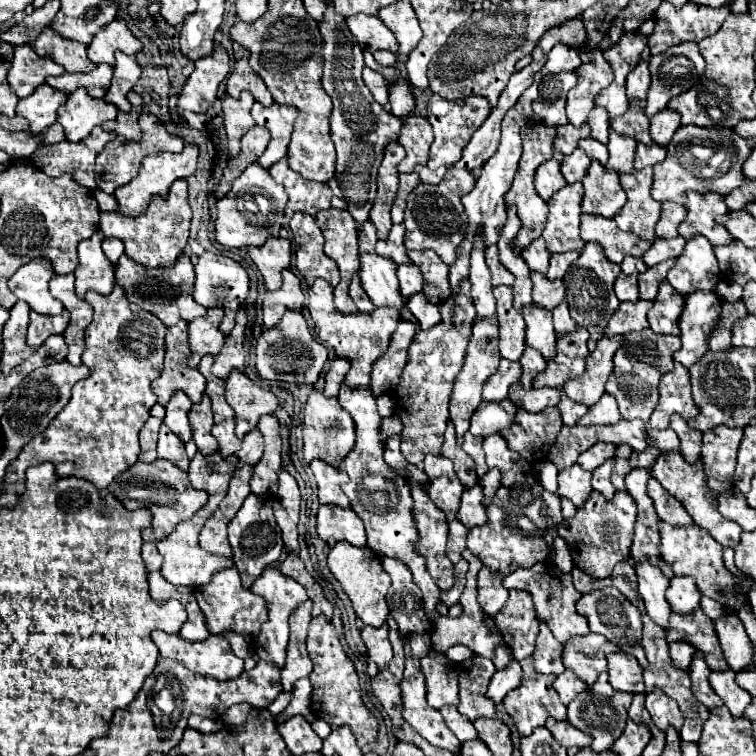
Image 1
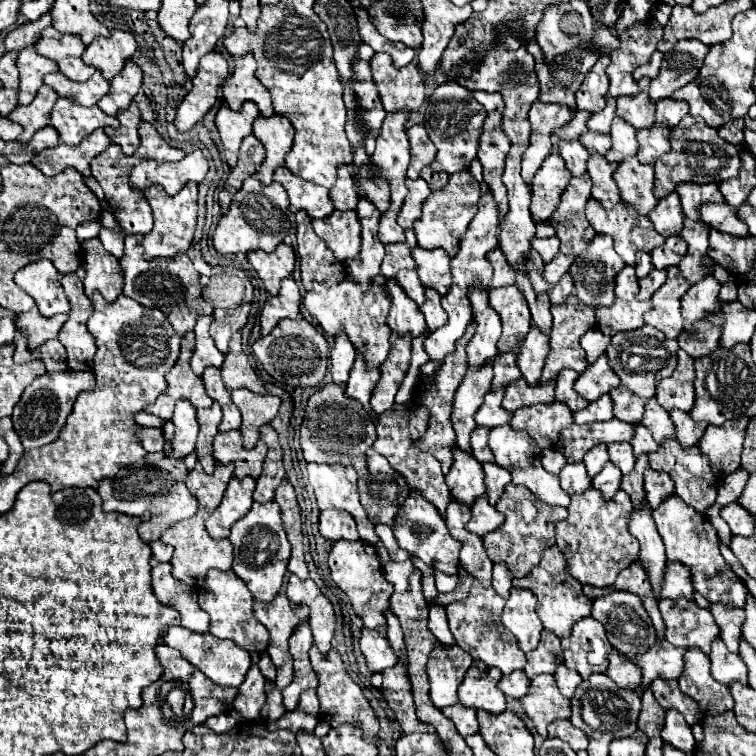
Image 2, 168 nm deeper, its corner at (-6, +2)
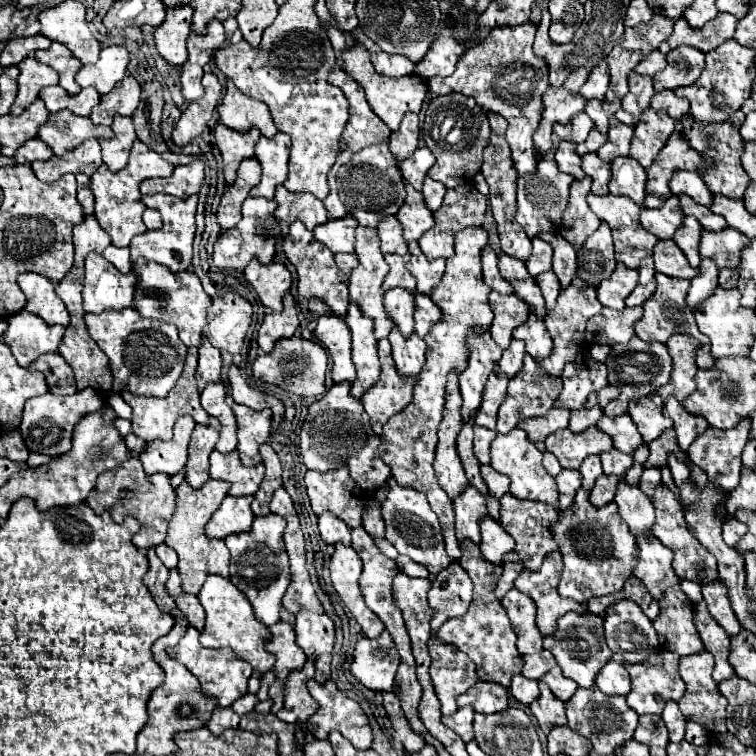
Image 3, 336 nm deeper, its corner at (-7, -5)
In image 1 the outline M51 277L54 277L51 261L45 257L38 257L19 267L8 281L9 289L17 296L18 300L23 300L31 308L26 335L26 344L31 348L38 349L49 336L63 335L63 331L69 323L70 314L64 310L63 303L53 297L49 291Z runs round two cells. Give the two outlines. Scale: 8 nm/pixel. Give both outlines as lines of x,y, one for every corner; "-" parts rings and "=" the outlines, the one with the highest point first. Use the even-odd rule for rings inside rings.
38,257
19,267
9,278
8,287
18,300
23,300
31,311
48,316
63,313
63,303
51,295
49,282
54,277
51,261
=
64,309
62,314
52,316
30,311
26,344
31,348
38,349
49,336
55,334
63,335
63,331
67,328
69,319
70,314

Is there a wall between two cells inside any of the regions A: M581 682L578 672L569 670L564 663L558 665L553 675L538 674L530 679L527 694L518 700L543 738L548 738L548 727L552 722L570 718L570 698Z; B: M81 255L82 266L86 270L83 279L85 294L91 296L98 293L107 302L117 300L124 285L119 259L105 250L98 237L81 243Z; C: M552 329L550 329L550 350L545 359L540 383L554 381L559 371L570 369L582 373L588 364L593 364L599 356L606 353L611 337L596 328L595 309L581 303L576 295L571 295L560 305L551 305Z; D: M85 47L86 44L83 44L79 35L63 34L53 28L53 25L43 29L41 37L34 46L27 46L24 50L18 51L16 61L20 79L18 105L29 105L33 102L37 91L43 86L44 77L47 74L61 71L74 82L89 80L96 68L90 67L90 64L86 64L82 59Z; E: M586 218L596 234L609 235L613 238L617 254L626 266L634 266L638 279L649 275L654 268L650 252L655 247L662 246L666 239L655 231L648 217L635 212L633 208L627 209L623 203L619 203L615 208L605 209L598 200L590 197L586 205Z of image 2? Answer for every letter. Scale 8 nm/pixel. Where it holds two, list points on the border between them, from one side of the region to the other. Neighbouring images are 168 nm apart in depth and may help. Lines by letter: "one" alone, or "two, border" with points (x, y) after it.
A: two, border (553, 675), (556, 686), (569, 699)
B: one
C: two, border (595, 327), (593, 326), (579, 340), (588, 363)
D: two, border (34, 46), (34, 49), (40, 55), (51, 59), (59, 70)
E: two, border (649, 253), (640, 250), (635, 255), (634, 267)

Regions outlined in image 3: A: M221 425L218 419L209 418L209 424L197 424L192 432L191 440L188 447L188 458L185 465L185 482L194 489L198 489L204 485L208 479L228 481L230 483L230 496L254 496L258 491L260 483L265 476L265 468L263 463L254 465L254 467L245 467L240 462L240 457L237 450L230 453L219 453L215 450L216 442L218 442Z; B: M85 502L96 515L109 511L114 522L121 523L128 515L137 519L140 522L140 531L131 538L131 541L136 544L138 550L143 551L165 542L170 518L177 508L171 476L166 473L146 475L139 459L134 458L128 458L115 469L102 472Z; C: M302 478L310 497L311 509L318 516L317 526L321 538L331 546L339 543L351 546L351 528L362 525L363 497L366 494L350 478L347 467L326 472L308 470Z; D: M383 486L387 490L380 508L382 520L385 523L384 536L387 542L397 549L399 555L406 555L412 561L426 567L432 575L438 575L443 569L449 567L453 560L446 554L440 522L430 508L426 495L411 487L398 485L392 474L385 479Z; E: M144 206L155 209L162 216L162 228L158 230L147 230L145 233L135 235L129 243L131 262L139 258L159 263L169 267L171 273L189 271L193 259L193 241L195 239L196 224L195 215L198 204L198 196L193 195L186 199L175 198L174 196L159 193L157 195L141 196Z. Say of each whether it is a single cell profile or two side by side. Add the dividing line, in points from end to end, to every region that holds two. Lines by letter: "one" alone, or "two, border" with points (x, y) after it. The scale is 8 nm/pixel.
A: two, border (214, 449), (208, 458), (208, 474), (210, 477)
B: one
C: two, border (318, 516), (323, 511), (330, 511), (350, 528)
D: one
E: one

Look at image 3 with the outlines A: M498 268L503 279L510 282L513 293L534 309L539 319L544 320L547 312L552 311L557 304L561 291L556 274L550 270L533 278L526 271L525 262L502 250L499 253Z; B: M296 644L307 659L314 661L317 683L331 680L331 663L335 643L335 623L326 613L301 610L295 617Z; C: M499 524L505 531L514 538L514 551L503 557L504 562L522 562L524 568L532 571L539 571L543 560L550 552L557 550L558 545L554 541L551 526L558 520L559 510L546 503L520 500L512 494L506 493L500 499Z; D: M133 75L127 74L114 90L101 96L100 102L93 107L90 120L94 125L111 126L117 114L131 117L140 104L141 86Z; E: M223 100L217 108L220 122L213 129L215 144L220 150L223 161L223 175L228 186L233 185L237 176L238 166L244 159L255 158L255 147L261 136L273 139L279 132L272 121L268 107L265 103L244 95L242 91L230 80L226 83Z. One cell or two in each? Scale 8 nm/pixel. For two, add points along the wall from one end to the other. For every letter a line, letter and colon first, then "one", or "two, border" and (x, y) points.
A: two, border (535, 278), (534, 280), (541, 292), (547, 311)
B: one
C: one
D: one
E: two, border (219, 122), (239, 132), (247, 132), (254, 127), (261, 135)

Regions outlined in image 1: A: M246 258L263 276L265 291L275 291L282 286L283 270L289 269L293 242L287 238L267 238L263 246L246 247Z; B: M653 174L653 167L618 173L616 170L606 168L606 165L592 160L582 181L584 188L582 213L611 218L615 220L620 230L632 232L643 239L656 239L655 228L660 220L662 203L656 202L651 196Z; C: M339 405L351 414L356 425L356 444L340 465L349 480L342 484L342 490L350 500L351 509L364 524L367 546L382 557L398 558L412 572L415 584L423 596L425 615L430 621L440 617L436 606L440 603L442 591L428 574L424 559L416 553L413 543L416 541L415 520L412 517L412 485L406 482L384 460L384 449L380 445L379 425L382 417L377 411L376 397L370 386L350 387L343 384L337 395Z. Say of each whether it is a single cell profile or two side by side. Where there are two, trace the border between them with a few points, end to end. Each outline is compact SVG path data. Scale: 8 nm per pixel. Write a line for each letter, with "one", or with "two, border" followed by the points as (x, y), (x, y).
A: one
B: two, border (619, 173), (618, 181), (626, 199), (613, 218)
C: one

